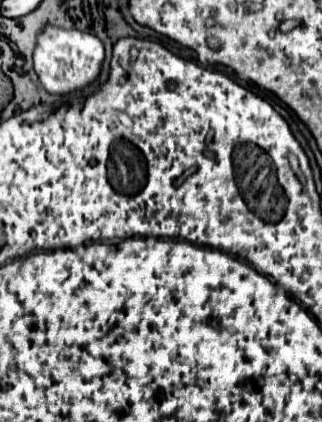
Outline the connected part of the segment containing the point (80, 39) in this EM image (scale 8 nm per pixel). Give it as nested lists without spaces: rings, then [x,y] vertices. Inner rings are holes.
[[[46,24],[36,36],[34,48],[34,72],[38,74],[42,86],[52,94],[68,94],[76,88],[84,88],[94,82],[100,74],[100,66],[104,60],[104,44],[80,30],[64,30]]]

